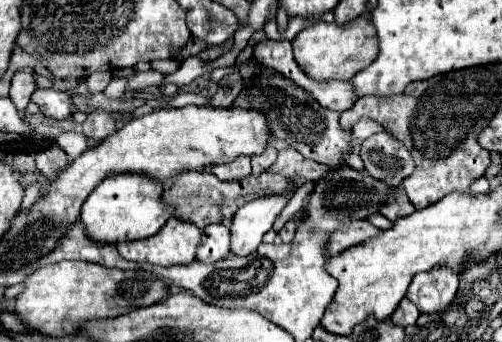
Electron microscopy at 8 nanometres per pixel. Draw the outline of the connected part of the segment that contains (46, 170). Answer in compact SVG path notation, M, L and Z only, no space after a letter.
M56 145L38 151L38 153L34 155L34 161L36 161L36 169L38 169L40 173L44 173L46 177L50 177L50 179L54 179L54 175L68 165L66 153L60 151Z

